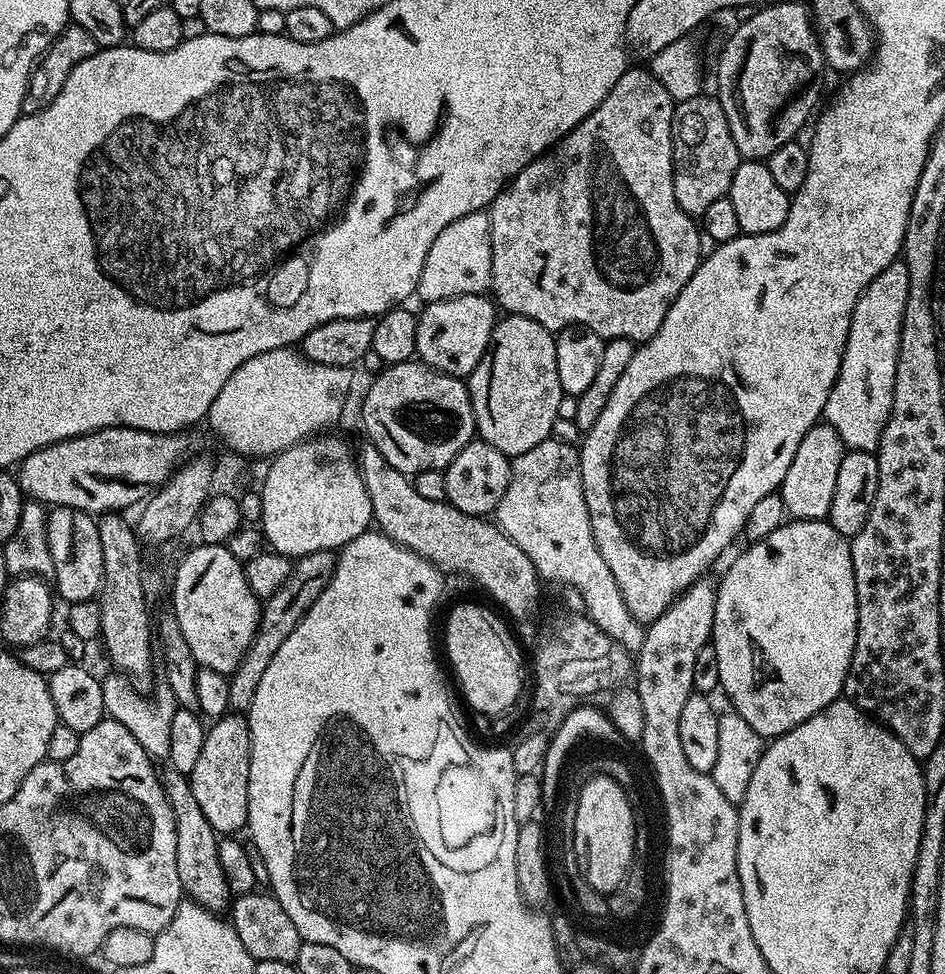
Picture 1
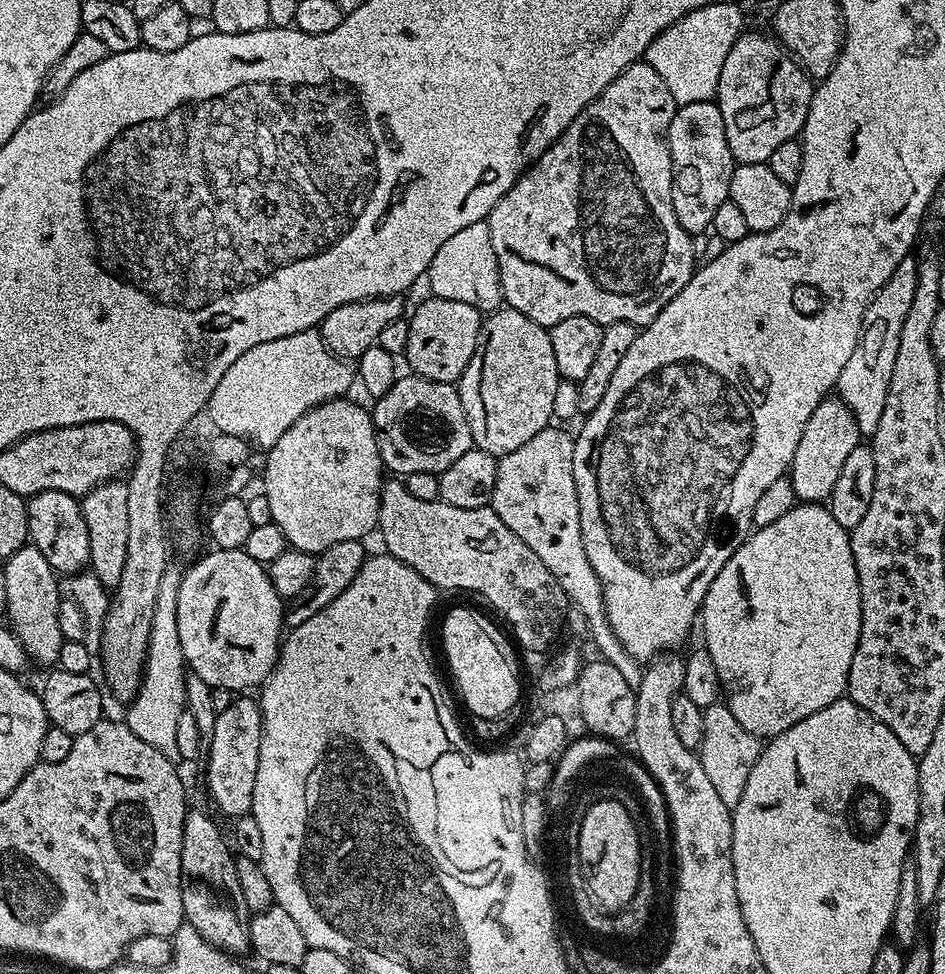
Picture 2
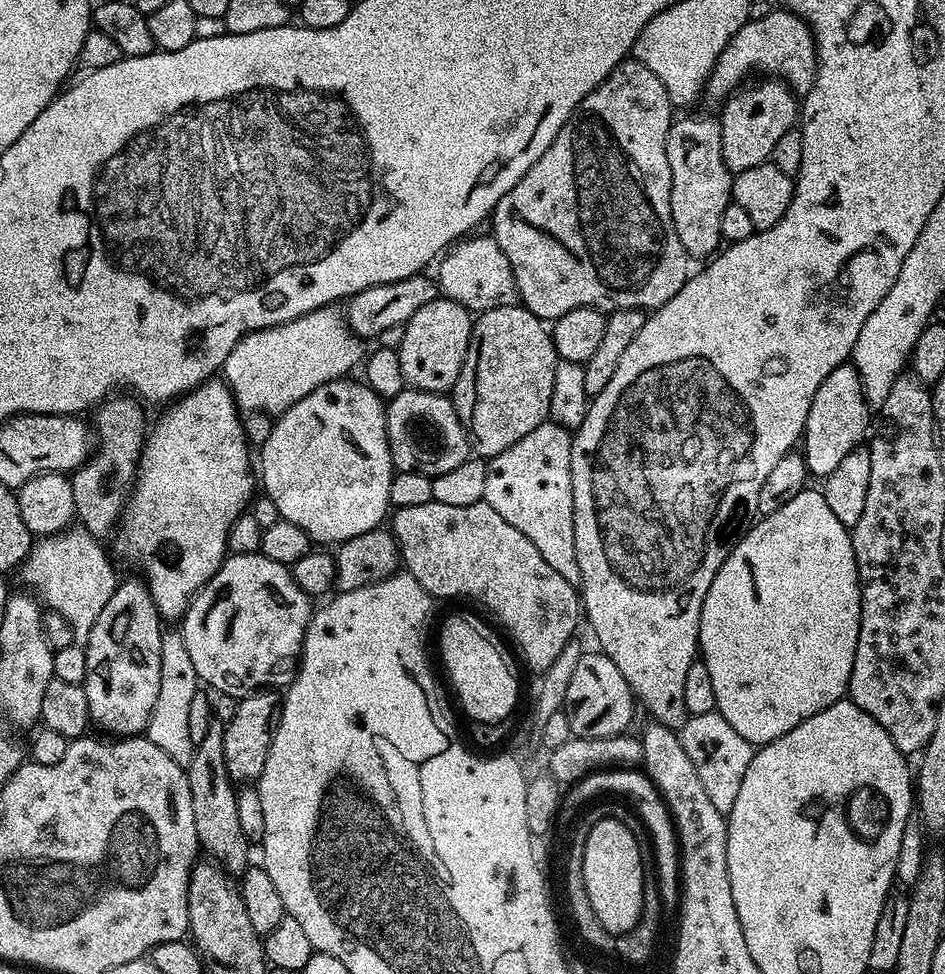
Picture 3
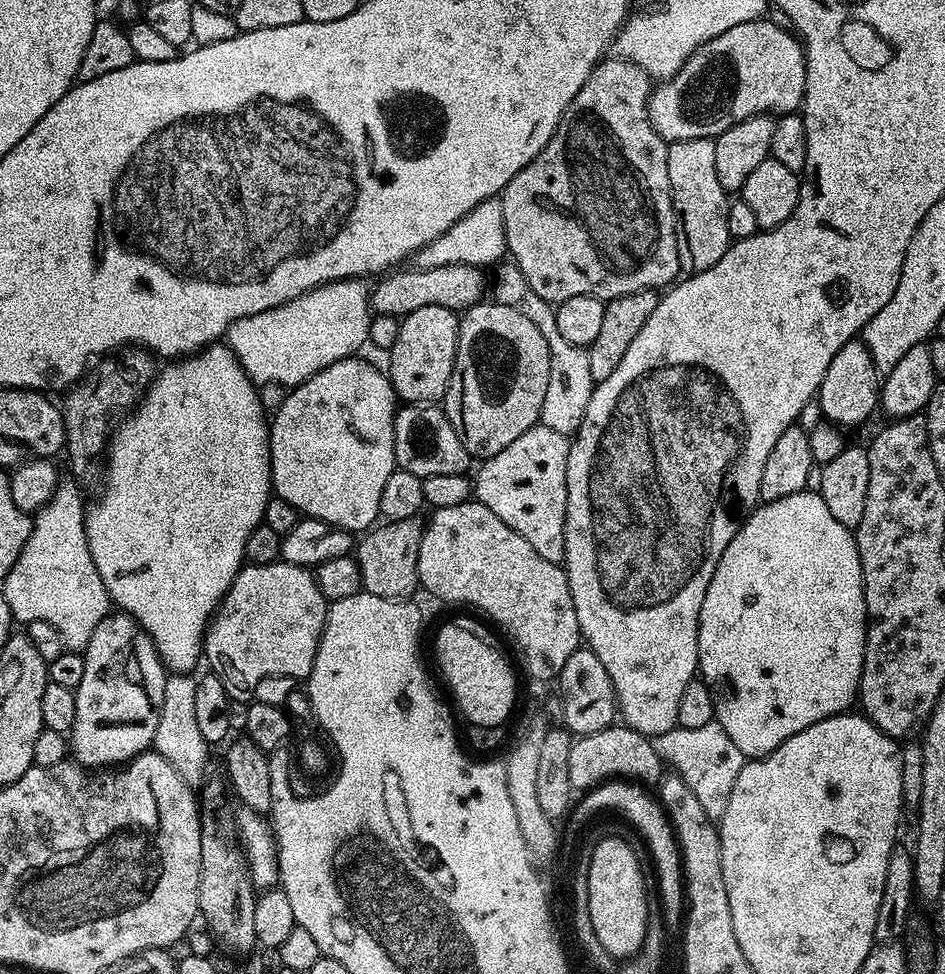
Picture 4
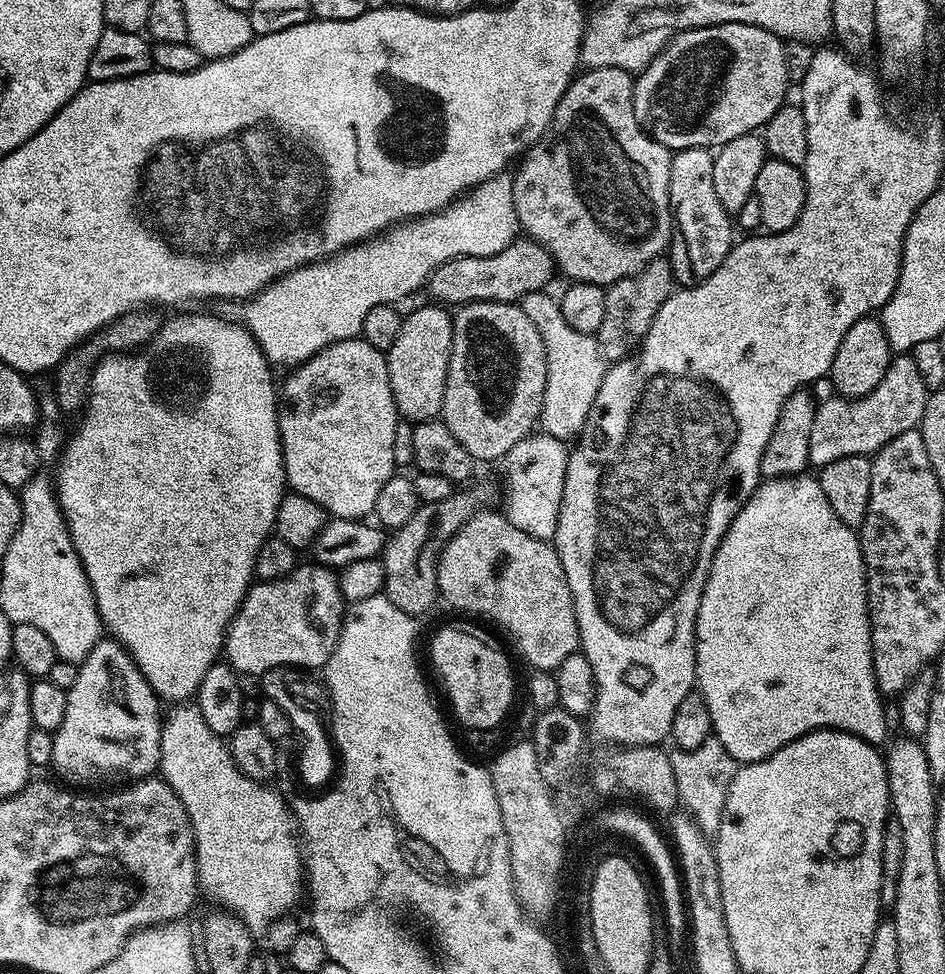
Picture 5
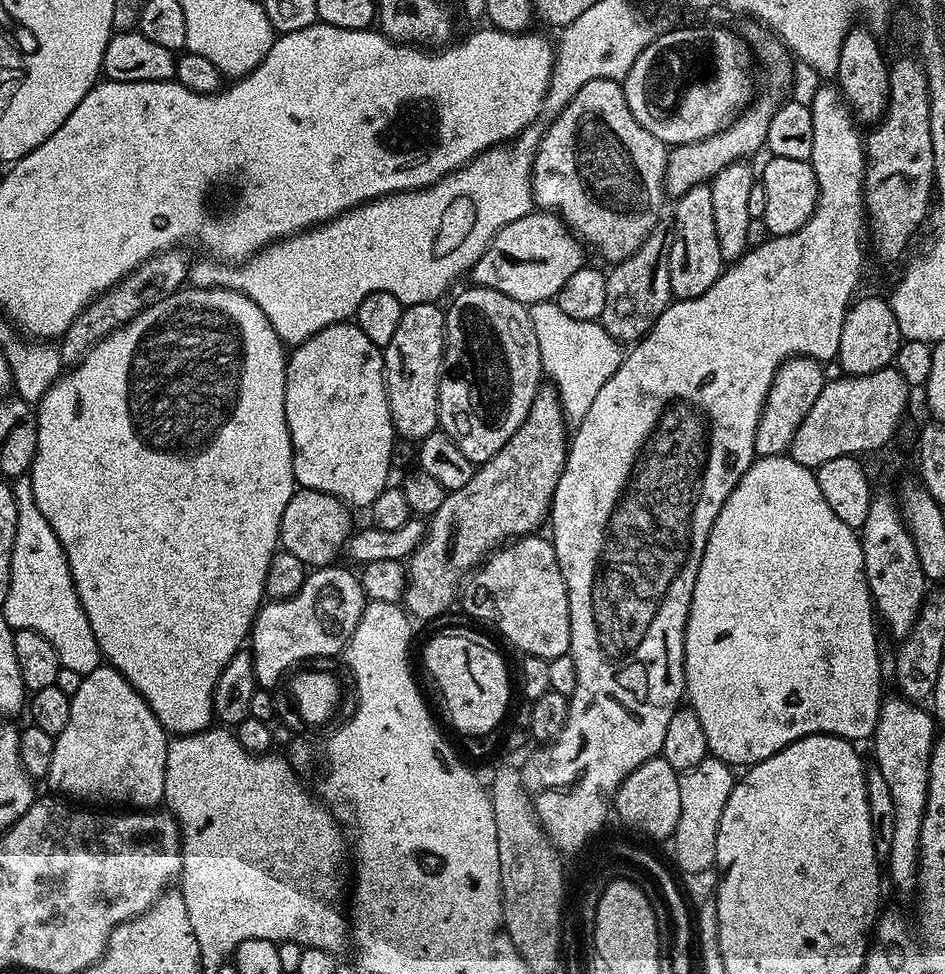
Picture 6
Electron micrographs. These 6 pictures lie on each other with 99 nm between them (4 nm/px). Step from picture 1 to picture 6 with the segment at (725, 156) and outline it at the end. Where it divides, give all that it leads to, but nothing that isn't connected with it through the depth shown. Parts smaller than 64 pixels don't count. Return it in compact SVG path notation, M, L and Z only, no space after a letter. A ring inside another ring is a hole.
M707 183L686 190L675 201L676 232L671 233L668 245L668 269L670 270L670 290L677 300L693 300L714 282L718 282L726 262L720 253L718 233L714 230L714 206L710 202L711 187Z

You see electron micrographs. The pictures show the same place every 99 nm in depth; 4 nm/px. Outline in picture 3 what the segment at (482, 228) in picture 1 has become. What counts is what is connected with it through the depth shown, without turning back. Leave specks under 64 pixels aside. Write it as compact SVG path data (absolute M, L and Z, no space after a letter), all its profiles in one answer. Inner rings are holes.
M491 235L475 236L461 239L439 261L439 291L447 299L458 302L473 314L516 304L516 272L512 269L511 258L507 256L509 253L502 246L498 246L498 242Z

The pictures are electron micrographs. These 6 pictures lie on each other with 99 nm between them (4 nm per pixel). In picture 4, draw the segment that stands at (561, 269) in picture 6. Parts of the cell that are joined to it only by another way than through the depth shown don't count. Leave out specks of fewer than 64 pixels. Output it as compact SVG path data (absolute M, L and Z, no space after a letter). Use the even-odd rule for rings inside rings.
M475 264L434 266L433 268L411 267L410 272L395 271L383 277L384 280L370 292L370 308L377 316L403 318L422 310L422 306L446 306L453 310L467 310L481 303L486 296L483 267Z

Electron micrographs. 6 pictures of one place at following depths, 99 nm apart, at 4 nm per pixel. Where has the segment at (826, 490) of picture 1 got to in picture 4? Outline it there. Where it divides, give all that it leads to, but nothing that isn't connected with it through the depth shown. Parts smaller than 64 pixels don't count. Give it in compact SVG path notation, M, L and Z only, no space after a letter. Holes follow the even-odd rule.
M863 339L846 342L846 346L842 346L838 354L834 354L830 366L826 366L826 374L820 383L818 404L820 400L820 412L824 415L821 417L833 426L849 430L848 428L854 427L855 424L870 419L872 411L877 411L881 387L881 373L877 372L874 358Z

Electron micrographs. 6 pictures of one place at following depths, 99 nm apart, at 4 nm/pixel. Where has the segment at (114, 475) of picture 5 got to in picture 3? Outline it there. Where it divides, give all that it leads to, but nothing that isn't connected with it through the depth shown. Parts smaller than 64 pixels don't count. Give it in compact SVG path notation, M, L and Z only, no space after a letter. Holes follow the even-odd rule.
M223 379L205 380L185 396L171 401L161 412L164 413L153 428L151 425L140 452L136 483L115 540L117 550L144 571L142 576L156 611L165 621L179 621L188 611L192 597L211 580L226 559L232 528L245 515L244 507L252 496L248 471L251 468L253 471L254 460L248 457L250 445L244 434L241 409Z

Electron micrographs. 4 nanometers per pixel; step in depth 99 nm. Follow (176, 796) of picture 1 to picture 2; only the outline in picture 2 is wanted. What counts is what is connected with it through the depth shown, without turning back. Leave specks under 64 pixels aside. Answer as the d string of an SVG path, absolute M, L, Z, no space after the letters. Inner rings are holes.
M193 807L182 826L182 906L185 921L220 952L237 958L251 949L248 922L250 913L246 898L242 898L242 885L238 883L236 856L220 828L203 812Z

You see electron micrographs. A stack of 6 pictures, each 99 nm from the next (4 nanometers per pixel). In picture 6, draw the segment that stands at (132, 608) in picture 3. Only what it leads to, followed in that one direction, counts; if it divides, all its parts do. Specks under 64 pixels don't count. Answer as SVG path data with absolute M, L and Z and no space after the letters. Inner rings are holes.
M101 666L83 677L78 692L71 697L70 719L66 721L66 730L62 730L62 734L54 738L54 758L50 761L46 777L46 783L56 791L53 793L76 802L101 800L104 804L120 804L116 806L123 806L128 810L152 810L163 805L170 736L160 725L154 710L150 710L142 694L138 694L136 687L118 669Z

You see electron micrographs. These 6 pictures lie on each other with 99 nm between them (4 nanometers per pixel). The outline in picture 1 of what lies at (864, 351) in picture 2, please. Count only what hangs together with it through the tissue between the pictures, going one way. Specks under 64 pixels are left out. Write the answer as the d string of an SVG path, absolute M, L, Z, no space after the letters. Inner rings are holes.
M903 262L886 266L870 286L858 298L854 306L854 314L850 322L850 334L842 354L840 373L830 390L830 398L826 398L823 419L844 440L845 449L851 450L856 444L868 444L872 440L872 428L882 426L882 418L892 409L888 400L888 388L894 388L894 374L898 362L898 342L902 334L902 314L906 310L908 297L908 271Z

